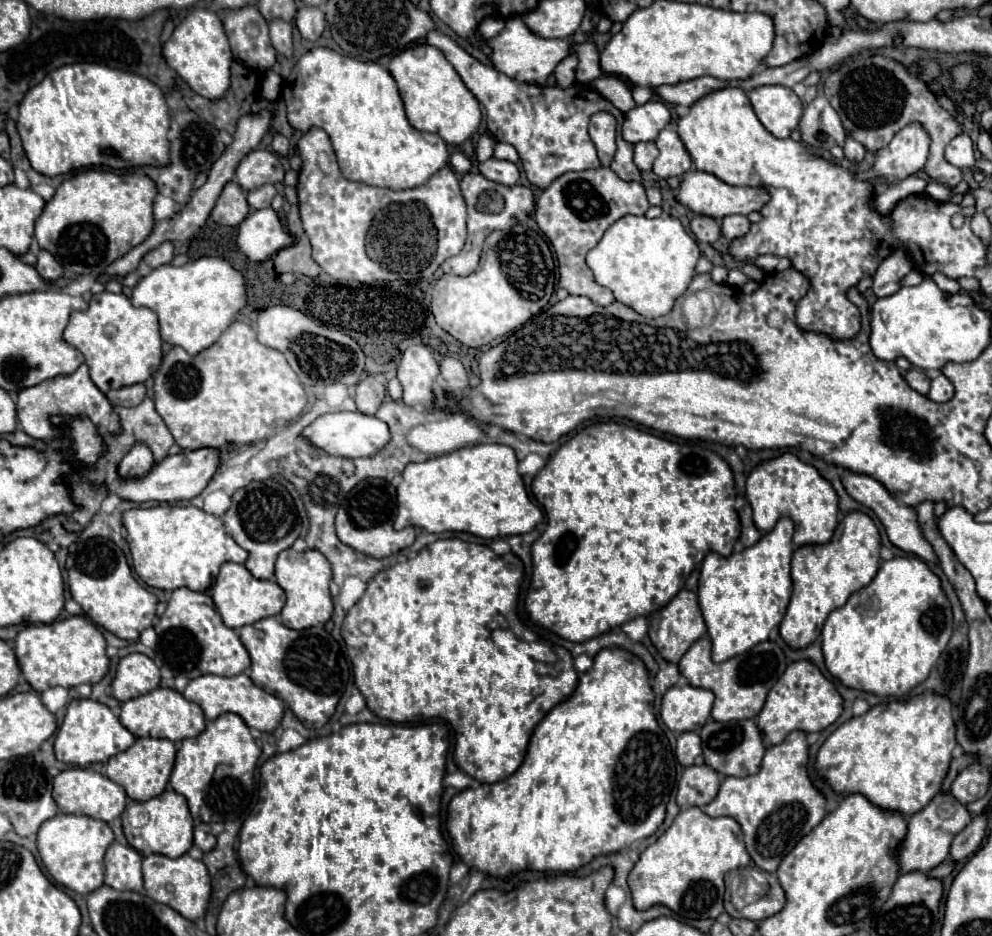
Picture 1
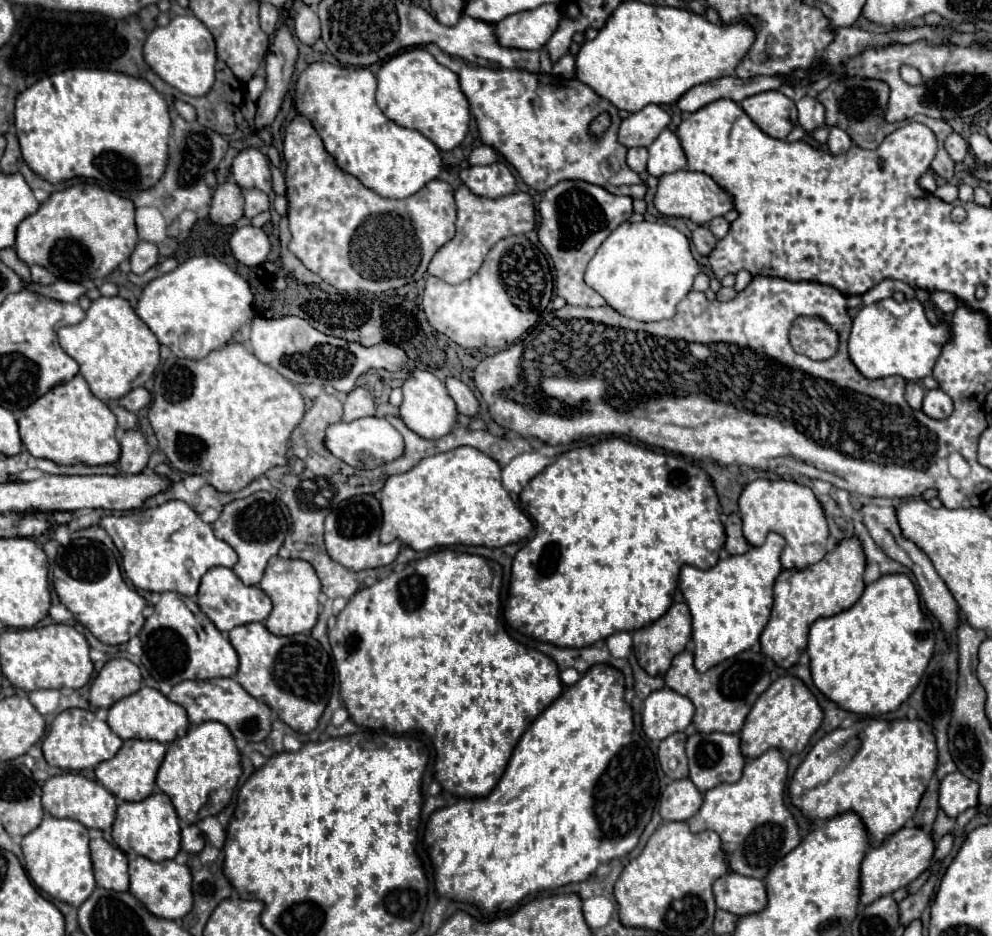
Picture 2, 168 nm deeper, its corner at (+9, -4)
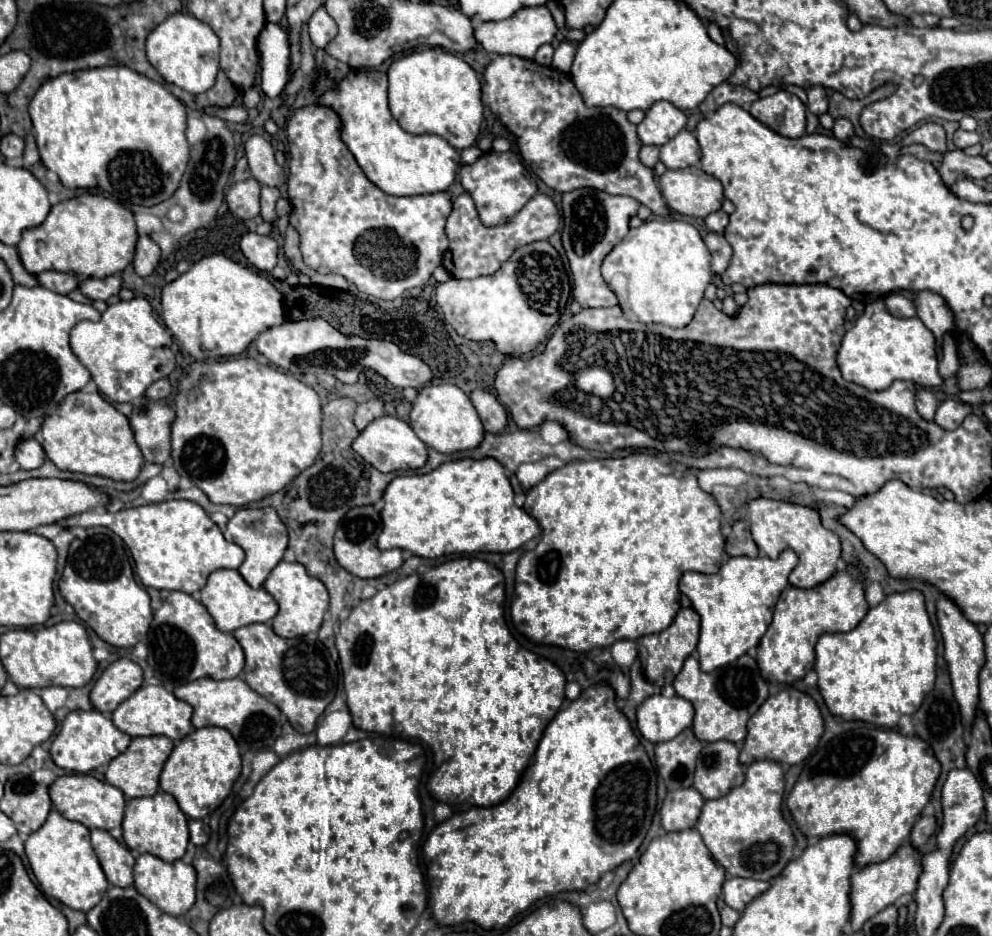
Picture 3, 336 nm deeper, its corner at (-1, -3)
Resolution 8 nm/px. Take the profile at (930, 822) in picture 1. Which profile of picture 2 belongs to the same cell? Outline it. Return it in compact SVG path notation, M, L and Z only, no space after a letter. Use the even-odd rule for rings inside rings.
M903 827L897 833L893 833L879 849L871 847L861 863L859 907L865 907L879 897L891 895L893 891L907 887L911 881L915 881L931 865L933 851L935 851L935 843L931 835L921 827Z

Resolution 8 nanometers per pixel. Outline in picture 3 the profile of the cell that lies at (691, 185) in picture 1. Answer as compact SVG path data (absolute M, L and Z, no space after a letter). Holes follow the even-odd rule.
M695 166L667 170L659 182L663 182L663 198L667 206L681 216L707 218L721 210L725 202L721 182Z

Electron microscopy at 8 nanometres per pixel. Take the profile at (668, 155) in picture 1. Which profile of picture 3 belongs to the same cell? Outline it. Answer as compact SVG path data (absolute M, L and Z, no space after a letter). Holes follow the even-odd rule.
M681 130L665 146L661 146L661 156L659 156L659 160L667 168L689 168L695 166L699 158L701 158L701 150L697 138L687 130Z

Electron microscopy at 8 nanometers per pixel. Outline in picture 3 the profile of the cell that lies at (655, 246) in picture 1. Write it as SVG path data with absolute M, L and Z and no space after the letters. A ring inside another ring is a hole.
M651 220L639 228L631 228L627 236L613 246L601 264L601 274L629 320L683 328L691 322L711 282L713 272L709 260L707 246L695 226L683 220Z

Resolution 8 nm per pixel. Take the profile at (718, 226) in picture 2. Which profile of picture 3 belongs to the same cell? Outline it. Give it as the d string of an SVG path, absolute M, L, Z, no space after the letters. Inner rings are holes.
M719 210L719 212L713 212L711 216L707 216L705 224L707 224L707 228L711 232L719 232L721 234L725 230L725 226L729 224L729 216L723 210Z

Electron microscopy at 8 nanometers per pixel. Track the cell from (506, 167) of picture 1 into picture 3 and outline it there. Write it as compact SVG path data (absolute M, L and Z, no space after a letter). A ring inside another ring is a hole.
M485 152L475 164L461 166L459 180L475 200L479 216L487 226L507 222L531 196L537 194L537 186L531 182L529 172L519 162L515 152Z

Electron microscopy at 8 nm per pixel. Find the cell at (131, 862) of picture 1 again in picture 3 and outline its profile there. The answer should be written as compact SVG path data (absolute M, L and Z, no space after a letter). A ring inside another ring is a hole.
M91 830L91 844L109 884L119 888L133 886L135 856L132 850L109 836L107 830Z

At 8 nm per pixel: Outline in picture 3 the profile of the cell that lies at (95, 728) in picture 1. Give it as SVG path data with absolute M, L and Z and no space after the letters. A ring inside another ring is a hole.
M75 710L67 714L59 734L55 736L51 744L51 758L63 770L85 774L99 766L109 764L113 758L117 758L121 752L127 750L129 742L131 738L125 732L117 730L111 718L101 714L99 710Z

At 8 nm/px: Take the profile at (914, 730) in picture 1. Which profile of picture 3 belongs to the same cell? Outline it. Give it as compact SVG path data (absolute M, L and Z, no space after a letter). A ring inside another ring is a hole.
M859 726L835 736L805 762L787 806L807 838L851 834L857 840L855 862L865 866L887 860L909 836L931 798L939 772L941 764L923 738Z

